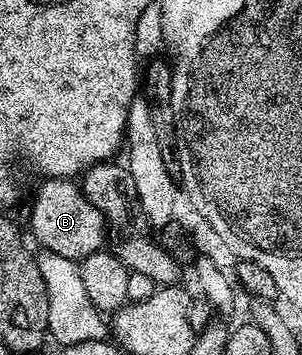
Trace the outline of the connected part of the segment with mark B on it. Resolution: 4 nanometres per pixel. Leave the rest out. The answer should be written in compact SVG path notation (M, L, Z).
M46 178L30 202L30 230L43 251L81 260L103 249L108 242L106 218L82 194L77 181Z

